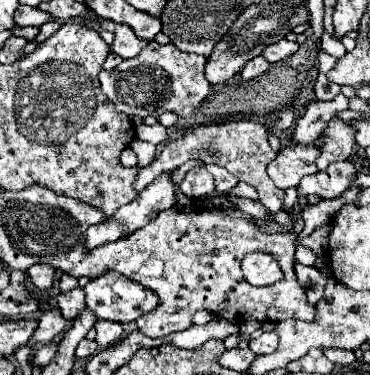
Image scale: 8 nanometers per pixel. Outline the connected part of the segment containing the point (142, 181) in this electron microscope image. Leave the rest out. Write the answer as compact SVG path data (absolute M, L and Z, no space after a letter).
M250 120L230 121L227 123L210 124L209 126L197 126L188 131L182 138L168 142L164 146L164 150L160 152L160 156L154 158L154 162L146 168L142 168L134 180L134 190L140 192L142 188L146 188L150 182L154 182L162 172L174 170L178 166L182 166L186 160L202 160L206 164L216 164L226 168L230 174L234 174L238 180L248 182L250 186L256 188L260 202L272 210L278 212L282 210L282 200L284 200L284 190L280 190L278 186L274 186L274 182L268 178L266 174L266 166L274 160L274 152L270 150L268 144L268 132L260 123Z

